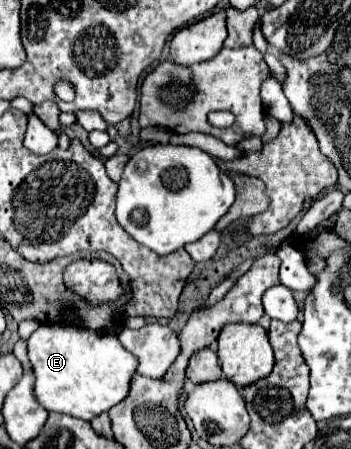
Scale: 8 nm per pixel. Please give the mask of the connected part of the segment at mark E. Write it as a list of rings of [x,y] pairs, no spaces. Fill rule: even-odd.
[[[42,324],[34,330],[28,338],[28,358],[36,378],[36,400],[48,412],[60,412],[80,420],[92,420],[122,402],[138,364],[116,336],[66,324]]]

